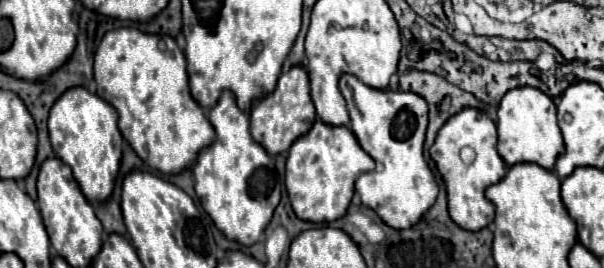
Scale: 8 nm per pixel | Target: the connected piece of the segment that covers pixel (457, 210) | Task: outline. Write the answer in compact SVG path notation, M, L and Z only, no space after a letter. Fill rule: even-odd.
M464 108L464 112L458 112L444 124L444 128L440 128L436 142L430 148L430 158L436 162L436 168L446 184L450 216L456 224L460 224L460 228L470 232L482 230L494 220L494 204L484 196L484 190L500 182L506 172L506 164L496 152L496 142L496 124L482 110ZM464 146L470 146L476 152L472 164L464 164L460 158L460 150Z

